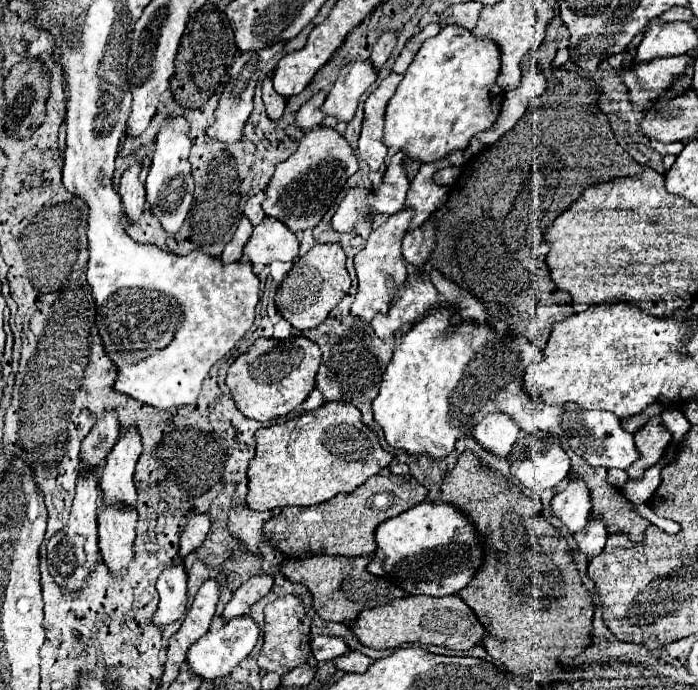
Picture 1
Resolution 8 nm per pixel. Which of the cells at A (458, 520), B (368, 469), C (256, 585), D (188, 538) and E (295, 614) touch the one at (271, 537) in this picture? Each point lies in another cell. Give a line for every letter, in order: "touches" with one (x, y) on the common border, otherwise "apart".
A: touches (385, 520)
B: touches (332, 497)
C: apart
D: apart
E: apart

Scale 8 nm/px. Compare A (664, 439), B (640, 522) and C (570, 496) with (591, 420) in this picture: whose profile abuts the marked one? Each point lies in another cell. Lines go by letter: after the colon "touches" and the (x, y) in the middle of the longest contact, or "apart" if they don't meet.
A: touches (638, 452)
B: touches (583, 458)
C: apart

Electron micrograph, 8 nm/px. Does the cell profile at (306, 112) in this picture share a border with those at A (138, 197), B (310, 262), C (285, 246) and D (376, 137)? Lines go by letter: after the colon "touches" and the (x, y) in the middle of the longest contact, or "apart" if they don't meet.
A: apart
B: apart
C: apart
D: apart

